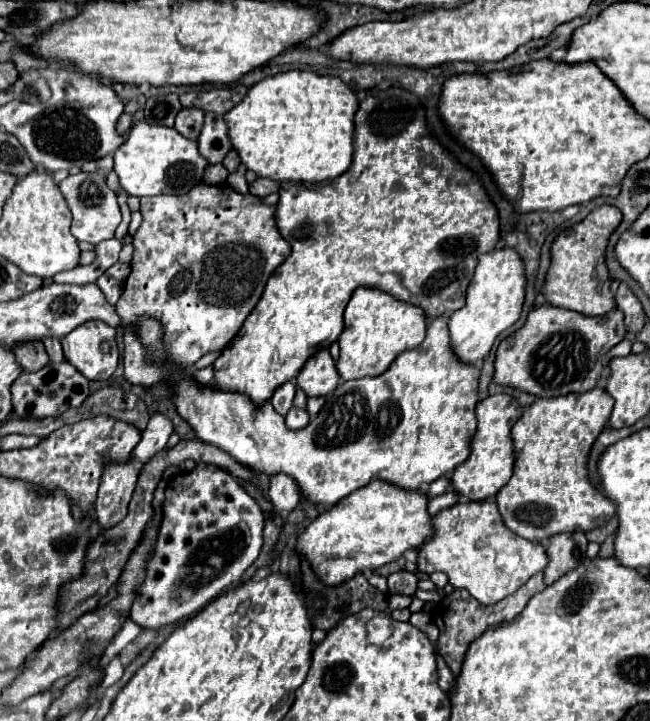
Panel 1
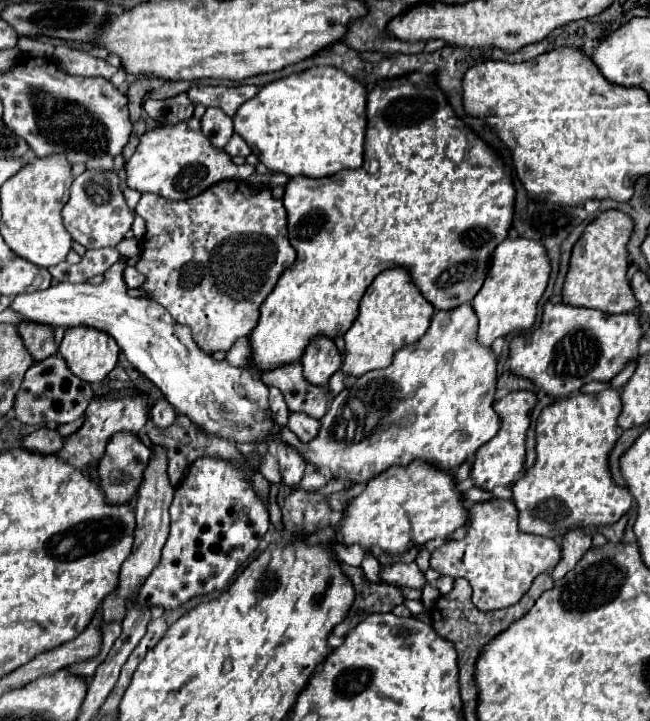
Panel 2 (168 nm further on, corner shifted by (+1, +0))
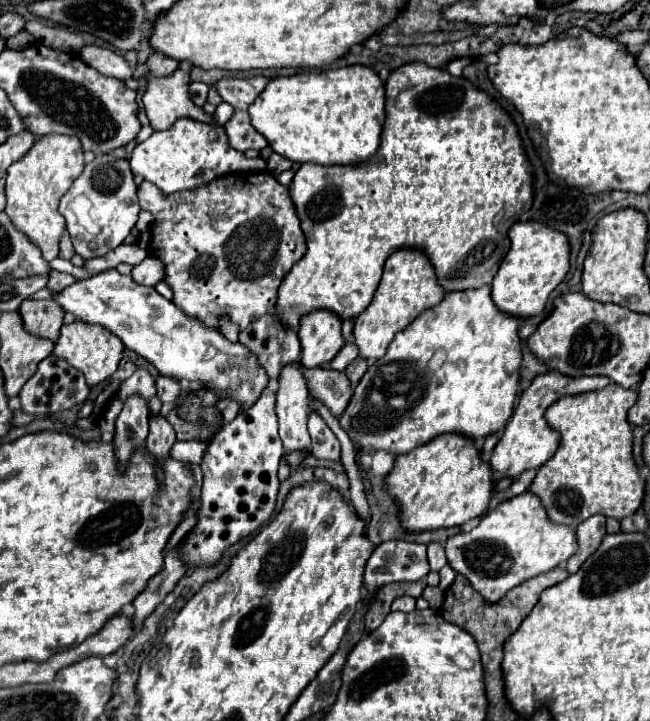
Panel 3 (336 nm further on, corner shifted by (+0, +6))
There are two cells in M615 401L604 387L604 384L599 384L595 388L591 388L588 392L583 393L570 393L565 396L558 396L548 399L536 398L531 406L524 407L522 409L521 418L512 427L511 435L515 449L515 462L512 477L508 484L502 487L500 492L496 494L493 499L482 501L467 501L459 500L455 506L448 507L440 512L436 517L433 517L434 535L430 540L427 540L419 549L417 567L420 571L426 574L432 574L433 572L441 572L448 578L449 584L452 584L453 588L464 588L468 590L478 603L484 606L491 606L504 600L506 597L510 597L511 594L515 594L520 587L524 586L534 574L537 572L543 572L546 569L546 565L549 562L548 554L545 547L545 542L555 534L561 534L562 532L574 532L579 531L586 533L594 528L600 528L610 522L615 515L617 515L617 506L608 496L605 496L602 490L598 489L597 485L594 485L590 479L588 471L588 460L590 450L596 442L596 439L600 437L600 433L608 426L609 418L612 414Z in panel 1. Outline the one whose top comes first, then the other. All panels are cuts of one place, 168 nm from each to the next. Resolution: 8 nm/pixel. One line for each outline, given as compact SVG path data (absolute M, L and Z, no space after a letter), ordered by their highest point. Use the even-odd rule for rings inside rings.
M601 383L588 392L548 399L536 398L531 406L522 409L521 418L511 430L515 449L513 474L508 484L494 497L509 530L526 540L545 543L550 537L562 532L579 531L584 534L600 528L617 515L616 503L592 483L587 467L590 450L608 426L614 404L614 398Z
M494 498L482 501L459 500L455 506L448 507L442 510L442 512L436 515L436 517L433 517L433 525L434 535L419 549L417 560L418 569L429 575L436 571L445 574L448 578L449 584L452 584L453 588L464 588L465 590L468 590L468 592L470 592L470 594L472 594L472 596L478 600L478 603L483 604L484 606L497 604L497 602L504 600L504 598L510 597L511 594L515 594L520 587L524 586L524 584L526 584L526 582L528 582L528 580L534 576L534 574L537 574L537 572L543 572L549 562L544 543L521 538L521 536L518 536L518 534L512 532L512 530L509 530L509 528L506 527L506 524L504 524L504 519L502 519L502 515L500 515L499 506Z

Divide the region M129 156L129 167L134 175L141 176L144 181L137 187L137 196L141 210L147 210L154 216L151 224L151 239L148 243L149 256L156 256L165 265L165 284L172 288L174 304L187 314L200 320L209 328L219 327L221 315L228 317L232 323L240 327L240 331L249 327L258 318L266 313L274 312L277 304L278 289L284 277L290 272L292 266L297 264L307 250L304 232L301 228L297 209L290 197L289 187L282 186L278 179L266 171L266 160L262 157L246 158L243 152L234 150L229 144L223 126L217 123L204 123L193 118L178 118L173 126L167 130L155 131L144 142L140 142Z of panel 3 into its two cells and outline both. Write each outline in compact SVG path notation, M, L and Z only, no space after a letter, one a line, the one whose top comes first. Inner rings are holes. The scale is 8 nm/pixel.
M178 118L173 126L167 130L153 132L133 150L128 158L133 174L156 185L164 194L193 190L221 176L266 171L267 166L262 157L246 158L243 152L234 150L223 126L200 122L193 118Z
M261 170L221 176L205 186L172 194L164 194L156 185L144 180L137 187L137 196L141 210L154 216L148 254L158 257L165 265L165 284L172 288L174 304L187 316L218 329L219 319L225 315L241 331L266 313L274 312L282 280L307 250L289 187Z

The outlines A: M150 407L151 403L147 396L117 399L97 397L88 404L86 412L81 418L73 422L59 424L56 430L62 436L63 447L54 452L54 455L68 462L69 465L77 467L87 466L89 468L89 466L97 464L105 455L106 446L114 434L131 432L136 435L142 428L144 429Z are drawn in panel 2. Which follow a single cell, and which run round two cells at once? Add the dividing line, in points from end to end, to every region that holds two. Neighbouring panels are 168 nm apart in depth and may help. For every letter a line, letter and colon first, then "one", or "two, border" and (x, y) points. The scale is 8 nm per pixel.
A: two, border (84, 413), (84, 420), (80, 426), (75, 431), (62, 437)

